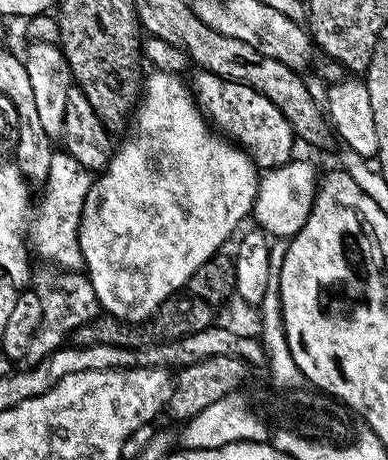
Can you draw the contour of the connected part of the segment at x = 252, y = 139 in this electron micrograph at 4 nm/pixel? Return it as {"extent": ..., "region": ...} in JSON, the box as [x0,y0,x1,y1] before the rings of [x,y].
{"extent":[189,70,296,171],"region":[[[198,70],[194,79],[189,79],[190,93],[198,103],[199,110],[206,115],[207,122],[219,134],[242,147],[254,160],[259,171],[280,169],[295,157],[296,135],[288,116],[260,92],[248,88],[242,82],[232,82],[207,70]]]}

